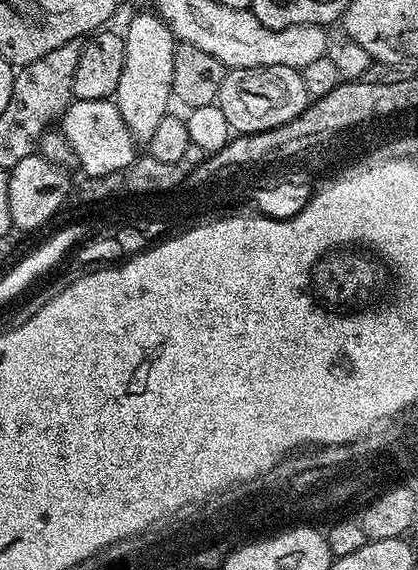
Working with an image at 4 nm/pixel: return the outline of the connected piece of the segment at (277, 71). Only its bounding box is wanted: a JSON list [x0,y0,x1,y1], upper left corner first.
[215,66,311,135]

